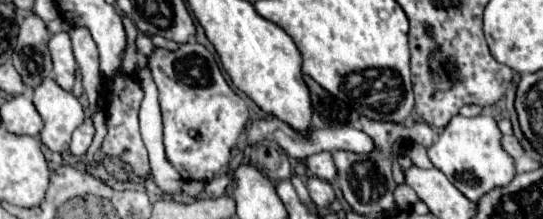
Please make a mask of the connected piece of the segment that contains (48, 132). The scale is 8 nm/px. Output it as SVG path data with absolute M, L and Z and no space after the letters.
M45 78L33 90L33 104L43 118L39 140L53 152L67 152L73 130L83 122L79 100L71 92L65 92L53 78Z

